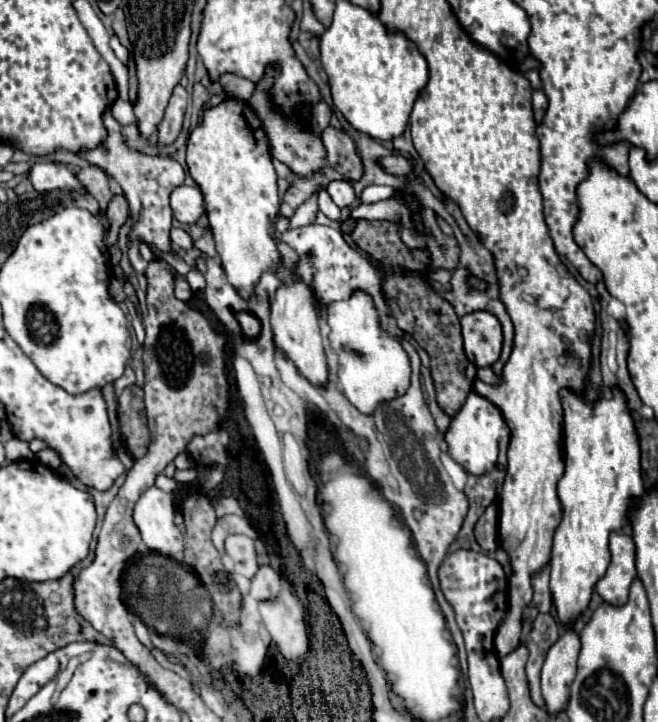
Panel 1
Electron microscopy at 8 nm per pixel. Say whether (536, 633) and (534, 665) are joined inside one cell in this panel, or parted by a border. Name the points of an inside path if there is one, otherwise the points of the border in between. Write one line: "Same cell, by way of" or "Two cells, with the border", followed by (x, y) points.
Same cell, by way of (540, 650)

